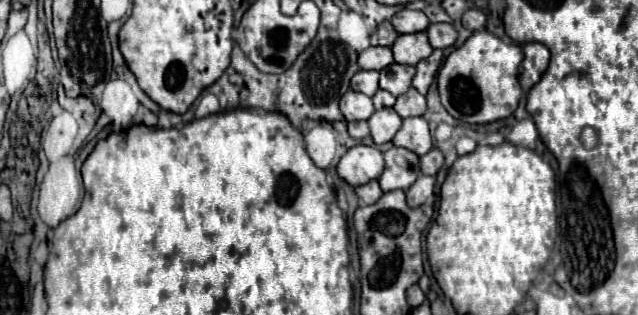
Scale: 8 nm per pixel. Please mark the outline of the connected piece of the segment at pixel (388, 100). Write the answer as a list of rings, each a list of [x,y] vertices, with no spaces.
[[[378,90],[376,94],[374,94],[374,108],[376,110],[382,110],[382,108],[388,108],[388,106],[394,106],[394,102],[396,102],[396,98],[392,96],[392,94],[388,94],[386,90]]]

